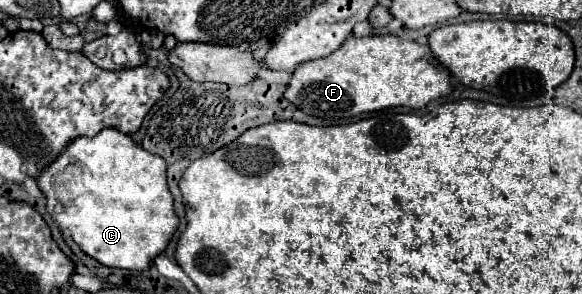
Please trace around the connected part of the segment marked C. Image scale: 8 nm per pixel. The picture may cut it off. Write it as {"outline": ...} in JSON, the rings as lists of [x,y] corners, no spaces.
{"outline":[[[103,128],[93,138],[73,138],[63,152],[37,174],[37,186],[47,200],[47,212],[59,224],[61,230],[69,230],[71,238],[81,250],[93,256],[97,262],[113,268],[145,270],[151,260],[165,250],[169,238],[179,226],[179,218],[173,210],[173,198],[167,188],[165,160],[139,148],[129,134],[115,128]]]}

